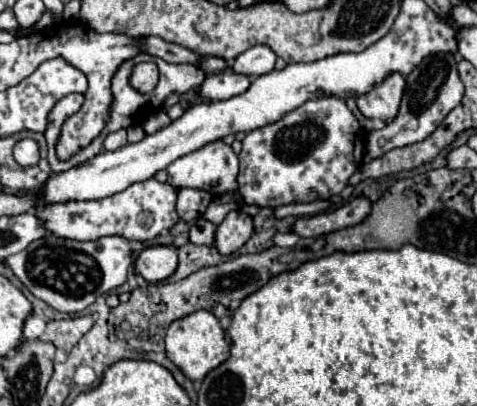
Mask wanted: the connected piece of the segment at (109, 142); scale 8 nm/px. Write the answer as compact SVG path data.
M117 130L117 132L109 134L109 136L105 138L105 142L103 142L105 150L119 150L119 148L123 148L125 144L127 144L127 130Z

